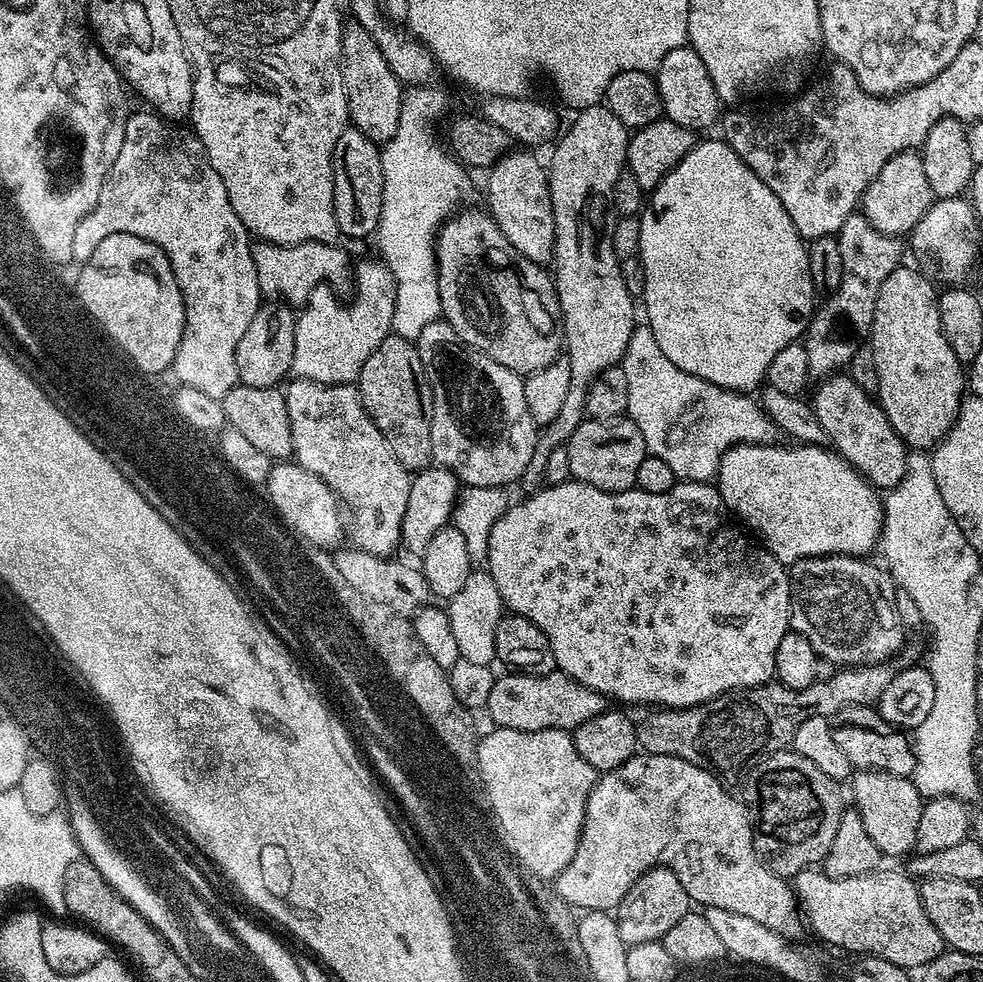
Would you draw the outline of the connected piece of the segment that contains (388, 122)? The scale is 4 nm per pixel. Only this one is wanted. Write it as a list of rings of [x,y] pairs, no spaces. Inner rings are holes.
[[[354,18],[349,19],[349,24],[347,21],[340,29],[338,56],[342,61],[340,73],[344,79],[351,127],[360,128],[362,134],[366,134],[371,140],[389,140],[394,130],[398,130],[402,85],[390,66],[386,66],[386,58],[382,58],[382,50],[378,50],[374,38],[366,34],[366,26],[362,26]]]

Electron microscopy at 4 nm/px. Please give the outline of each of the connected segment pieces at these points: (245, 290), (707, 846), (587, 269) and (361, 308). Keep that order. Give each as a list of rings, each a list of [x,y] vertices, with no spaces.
[[[151,110],[143,111],[133,111],[129,115],[124,127],[122,150],[118,150],[118,158],[114,158],[114,166],[110,166],[110,170],[106,174],[106,182],[102,182],[102,194],[98,194],[98,202],[94,202],[90,214],[86,214],[86,218],[82,218],[82,222],[78,222],[78,227],[74,229],[72,260],[76,262],[85,261],[86,254],[94,254],[94,250],[98,246],[98,242],[102,242],[102,238],[106,238],[110,234],[118,234],[119,232],[122,234],[134,234],[138,238],[146,238],[146,242],[154,242],[154,246],[161,248],[170,262],[172,273],[176,279],[177,286],[180,287],[182,302],[184,303],[184,329],[182,330],[182,338],[178,342],[176,356],[172,359],[171,371],[186,386],[194,387],[196,390],[200,390],[202,394],[223,397],[238,383],[234,354],[238,350],[238,341],[241,340],[242,334],[246,334],[246,326],[250,326],[254,314],[260,309],[262,303],[260,287],[258,286],[258,270],[254,270],[253,245],[251,243],[248,244],[250,233],[245,228],[244,223],[238,218],[238,214],[234,214],[234,206],[230,206],[230,198],[226,194],[226,186],[222,186],[222,178],[218,178],[214,166],[210,166],[210,162],[204,153],[202,142],[196,137],[195,132],[184,126],[173,126],[169,121],[157,116]]]
[[[637,754],[629,758],[622,766],[603,773],[597,779],[595,786],[592,787],[592,793],[588,799],[578,850],[574,854],[570,866],[566,866],[566,870],[562,870],[560,875],[555,877],[554,889],[557,895],[573,909],[580,908],[579,910],[587,910],[589,912],[608,912],[619,908],[622,898],[628,893],[630,886],[634,886],[634,882],[638,882],[638,878],[642,874],[646,874],[651,868],[669,868],[678,878],[678,882],[682,882],[688,899],[693,905],[707,906],[718,910],[730,910],[734,914],[746,914],[746,918],[754,918],[754,922],[762,922],[762,926],[774,930],[779,936],[783,936],[785,940],[799,941],[800,924],[802,928],[802,912],[798,907],[795,887],[785,877],[769,870],[763,860],[760,859],[760,856],[754,850],[754,842],[752,841],[752,814],[739,795],[731,796],[727,791],[731,792],[721,781],[711,776],[706,770],[702,770],[682,758],[674,758],[673,756]]]
[[[593,106],[575,113],[576,121],[572,125],[563,129],[562,135],[555,141],[554,147],[551,149],[552,161],[547,161],[546,171],[548,173],[548,185],[550,186],[550,202],[554,210],[554,234],[556,235],[556,250],[554,253],[554,265],[556,264],[556,272],[554,271],[554,283],[556,285],[555,303],[558,305],[558,316],[562,321],[562,344],[566,349],[566,359],[570,366],[570,390],[566,394],[566,398],[562,401],[562,410],[558,410],[558,414],[549,422],[539,429],[538,435],[535,437],[536,444],[534,450],[538,454],[550,454],[550,450],[562,448],[567,445],[568,440],[574,434],[574,430],[578,430],[578,426],[585,420],[586,413],[586,398],[588,397],[588,387],[594,382],[594,378],[598,378],[598,374],[602,374],[602,370],[607,368],[615,368],[621,363],[626,354],[626,346],[630,344],[630,334],[633,329],[638,326],[636,320],[636,312],[638,316],[638,308],[634,305],[634,297],[626,290],[626,283],[623,281],[623,274],[620,273],[621,257],[616,255],[614,250],[614,242],[612,241],[612,225],[614,223],[614,209],[612,207],[612,199],[614,198],[614,182],[618,182],[618,174],[622,174],[626,170],[628,163],[628,138],[630,135],[629,129],[625,128],[622,122],[618,122],[618,118],[614,118],[614,114],[610,109],[603,106]]]
[[[379,259],[364,260],[354,268],[356,304],[343,304],[329,285],[322,283],[308,296],[308,303],[296,316],[291,375],[319,384],[347,384],[359,381],[362,366],[373,350],[392,332],[396,309],[396,283]]]

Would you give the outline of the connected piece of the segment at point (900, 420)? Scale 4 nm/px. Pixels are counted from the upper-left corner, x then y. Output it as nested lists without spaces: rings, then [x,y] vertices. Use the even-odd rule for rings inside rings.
[[[907,266],[896,268],[894,274],[890,274],[890,278],[886,278],[886,282],[882,282],[882,290],[878,290],[878,306],[874,310],[874,322],[872,323],[872,331],[870,333],[870,347],[874,354],[874,362],[878,370],[878,382],[880,383],[878,403],[883,408],[890,425],[893,426],[897,434],[904,440],[907,447],[912,450],[935,449],[936,445],[944,439],[944,435],[951,430],[952,423],[958,418],[961,403],[966,396],[966,368],[962,361],[954,354],[954,350],[942,330],[938,292],[937,289],[932,289],[933,281],[929,280],[922,273],[915,272],[914,269],[907,268]]]

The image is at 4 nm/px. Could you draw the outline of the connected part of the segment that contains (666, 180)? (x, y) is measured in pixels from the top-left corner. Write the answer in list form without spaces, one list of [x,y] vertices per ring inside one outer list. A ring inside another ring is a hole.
[[[701,139],[674,166],[674,170],[667,172],[660,183],[651,189],[646,200],[646,207],[641,211],[640,222],[640,250],[639,258],[642,266],[645,267],[645,292],[642,297],[642,312],[648,315],[646,326],[654,334],[658,347],[678,370],[686,370],[686,374],[694,374],[706,382],[710,382],[719,388],[729,388],[731,392],[751,393],[751,388],[759,389],[765,383],[770,362],[774,362],[774,357],[778,355],[778,350],[782,346],[797,343],[807,333],[808,325],[811,324],[814,313],[818,308],[818,293],[814,282],[810,278],[810,262],[808,261],[808,250],[806,241],[801,236],[794,222],[790,222],[790,214],[786,214],[786,206],[778,202],[774,195],[774,190],[734,154],[731,146],[724,143],[723,139],[716,140]]]

